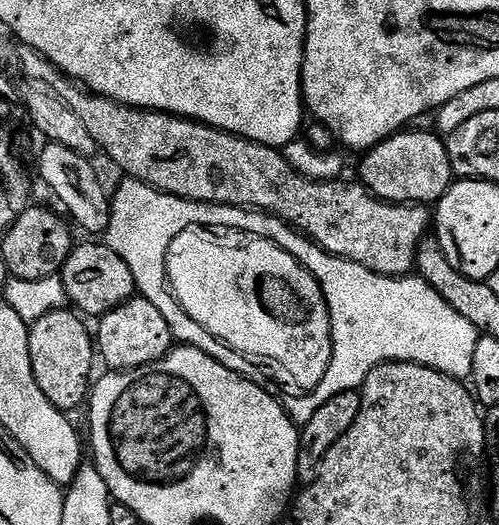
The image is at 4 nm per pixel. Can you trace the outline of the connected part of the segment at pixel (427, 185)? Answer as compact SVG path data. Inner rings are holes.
M402 130L362 156L360 183L386 204L436 205L455 180L446 141L436 131Z

